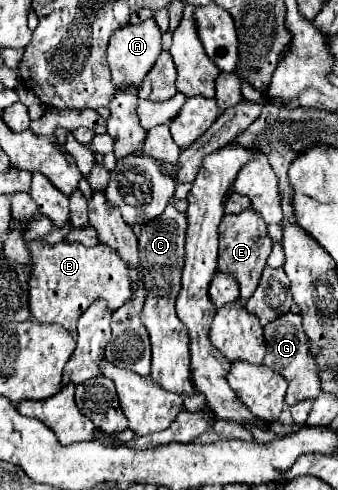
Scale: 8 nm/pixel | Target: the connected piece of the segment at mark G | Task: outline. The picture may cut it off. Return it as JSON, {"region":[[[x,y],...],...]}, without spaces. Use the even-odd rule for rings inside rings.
{"region":[[[284,313],[282,317],[270,321],[264,327],[264,339],[266,339],[266,357],[264,365],[280,373],[288,381],[286,391],[286,405],[294,405],[304,399],[316,399],[320,395],[320,375],[318,375],[318,363],[316,357],[312,357],[308,337],[302,329],[302,317],[298,313]]]}

